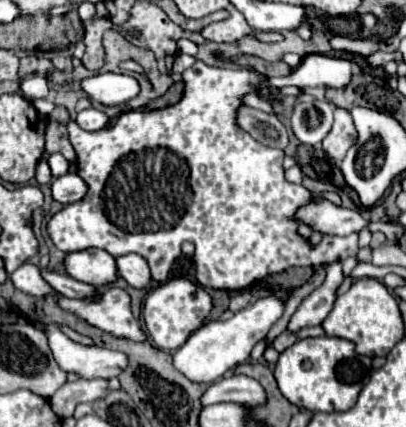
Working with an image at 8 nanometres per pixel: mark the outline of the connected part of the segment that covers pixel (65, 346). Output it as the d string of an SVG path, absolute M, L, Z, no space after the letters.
M56 327L48 329L48 343L58 365L68 373L78 373L84 379L118 377L128 367L128 355L104 347L84 347L70 341Z

